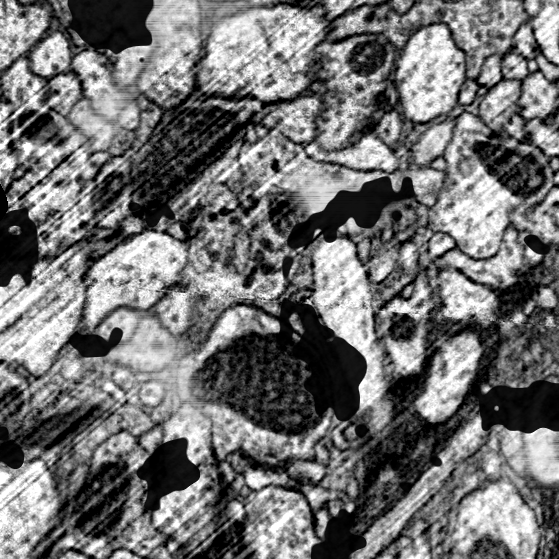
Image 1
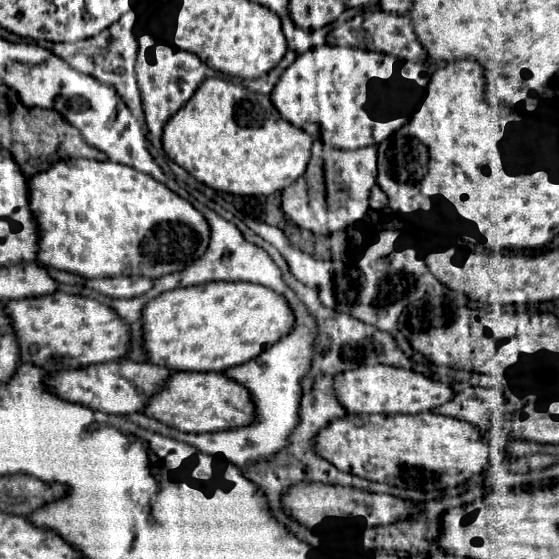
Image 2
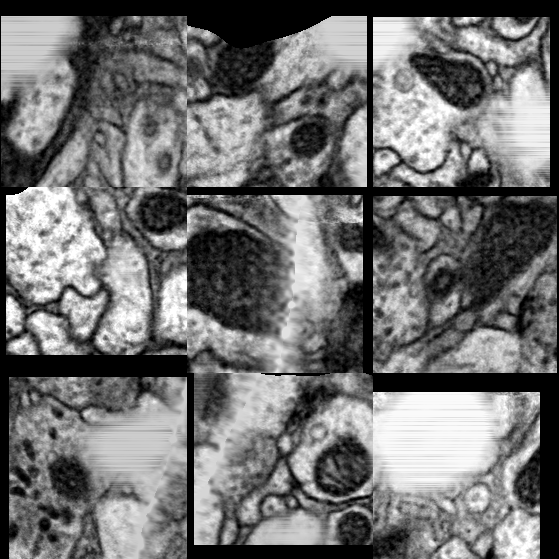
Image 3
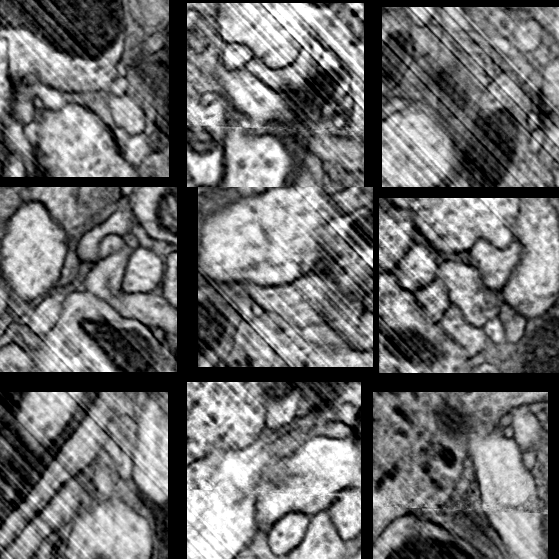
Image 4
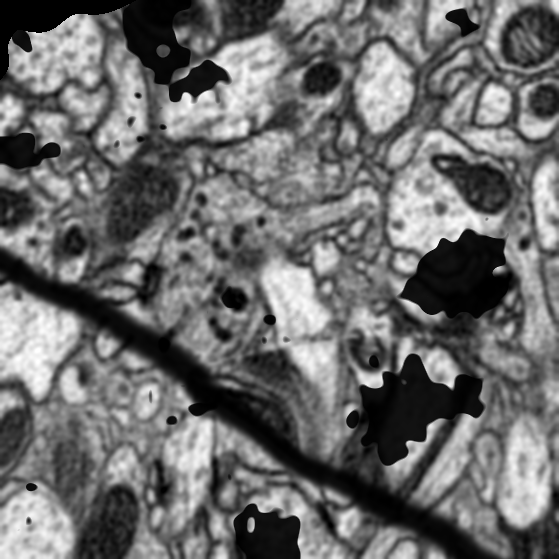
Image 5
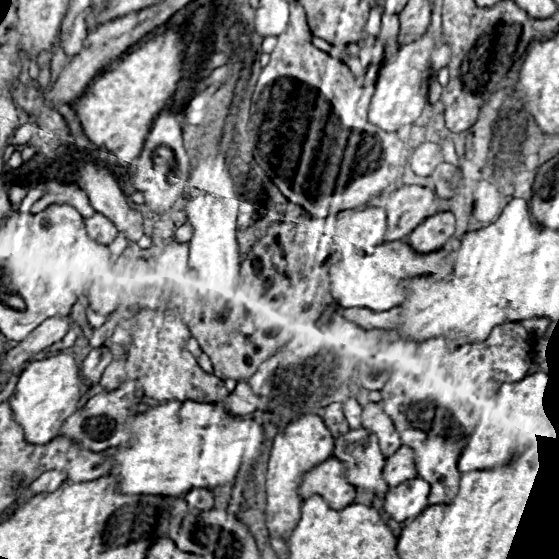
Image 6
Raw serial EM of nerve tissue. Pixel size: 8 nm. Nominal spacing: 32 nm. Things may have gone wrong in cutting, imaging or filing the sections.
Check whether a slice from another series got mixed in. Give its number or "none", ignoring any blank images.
2

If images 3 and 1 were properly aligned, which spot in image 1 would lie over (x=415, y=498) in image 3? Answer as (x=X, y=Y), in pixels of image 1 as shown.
(x=87, y=388)

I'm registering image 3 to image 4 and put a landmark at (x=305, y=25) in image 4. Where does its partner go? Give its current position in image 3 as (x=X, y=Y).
(x=453, y=127)

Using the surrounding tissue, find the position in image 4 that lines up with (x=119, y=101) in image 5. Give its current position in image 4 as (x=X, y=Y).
(x=533, y=258)

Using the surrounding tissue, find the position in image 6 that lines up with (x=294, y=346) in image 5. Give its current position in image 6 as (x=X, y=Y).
(x=226, y=196)

